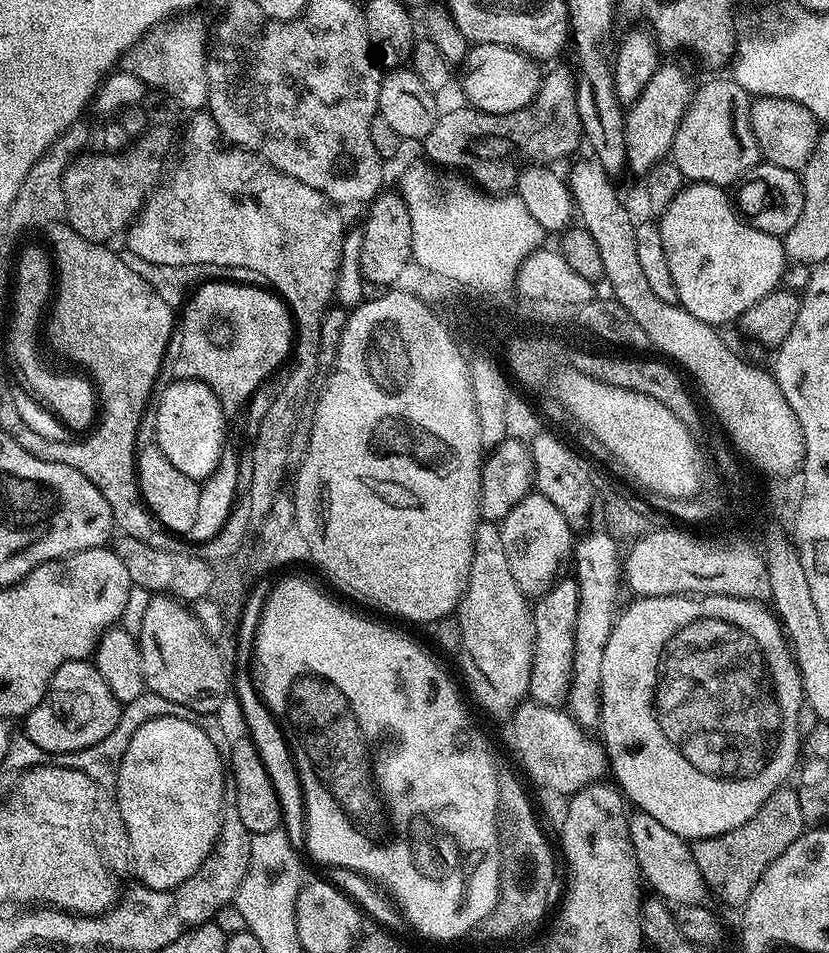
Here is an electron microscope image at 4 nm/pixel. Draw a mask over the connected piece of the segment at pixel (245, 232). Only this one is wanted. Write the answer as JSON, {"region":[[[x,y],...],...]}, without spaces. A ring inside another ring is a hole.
{"region":[[[211,118],[196,120],[189,126],[188,144],[186,168],[196,180],[182,180],[188,186],[188,196],[180,196],[184,204],[176,204],[176,212],[172,212],[172,228],[168,228],[168,208],[144,205],[126,229],[132,235],[132,245],[127,251],[138,254],[138,258],[146,258],[146,262],[158,262],[158,266],[213,264],[255,270],[268,279],[268,284],[288,305],[295,331],[304,342],[320,336],[322,318],[336,295],[336,276],[346,233],[344,220],[340,217],[341,209],[314,190],[314,186],[306,186],[306,182],[282,174],[262,157],[244,148],[229,146]]]}

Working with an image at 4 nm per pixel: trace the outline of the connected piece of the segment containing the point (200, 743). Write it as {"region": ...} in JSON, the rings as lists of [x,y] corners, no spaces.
{"region":[[[159,716],[139,725],[129,738],[120,768],[114,779],[115,804],[121,812],[128,833],[130,860],[140,864],[139,883],[154,890],[177,888],[206,862],[212,847],[220,837],[220,822],[224,819],[224,790],[226,787],[226,760],[214,742],[195,722]]]}

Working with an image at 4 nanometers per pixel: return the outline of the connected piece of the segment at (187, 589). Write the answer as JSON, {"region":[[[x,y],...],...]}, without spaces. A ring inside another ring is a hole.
{"region":[[[126,535],[119,539],[114,544],[114,551],[122,558],[122,566],[126,566],[126,574],[130,574],[133,585],[144,587],[151,594],[167,594],[181,602],[197,602],[212,592],[214,568],[207,560],[188,552],[154,550],[154,546],[146,546],[146,542],[138,542],[138,538]]]}

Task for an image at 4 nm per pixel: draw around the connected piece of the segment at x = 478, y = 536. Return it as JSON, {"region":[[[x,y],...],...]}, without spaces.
{"region":[[[481,522],[476,527],[468,585],[460,599],[458,619],[464,676],[477,702],[492,716],[511,717],[528,696],[534,630],[530,600],[514,582],[514,574],[510,574],[499,523]]]}

